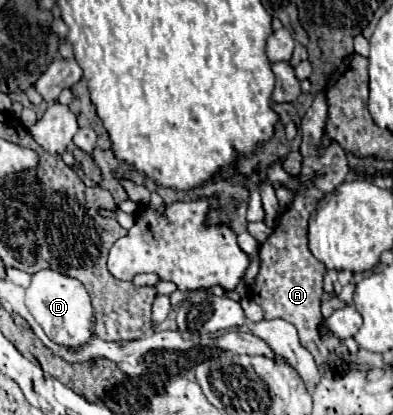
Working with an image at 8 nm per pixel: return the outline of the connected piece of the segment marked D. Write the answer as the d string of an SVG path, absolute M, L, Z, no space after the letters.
M43 270L33 274L31 286L27 288L27 308L43 328L43 332L59 346L69 350L79 350L87 346L93 336L93 306L85 286L69 276L63 276L55 270Z

